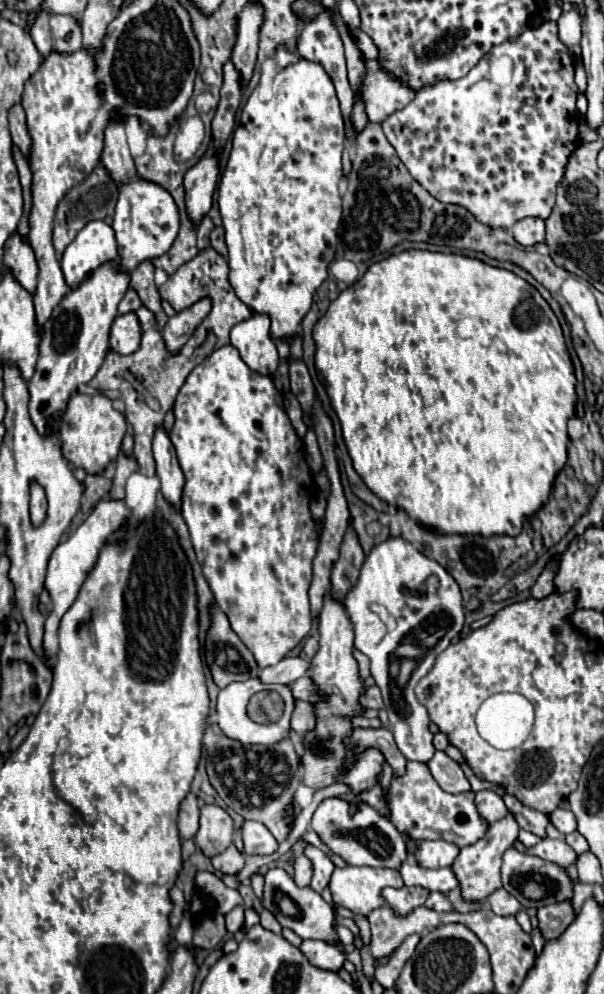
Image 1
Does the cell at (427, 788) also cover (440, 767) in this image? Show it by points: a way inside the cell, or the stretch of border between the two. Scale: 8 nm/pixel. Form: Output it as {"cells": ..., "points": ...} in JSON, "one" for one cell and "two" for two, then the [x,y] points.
{"cells":"two","points":[[428,765],[434,780],[436,780],[438,786],[444,792],[461,794],[462,792],[471,791]]}

